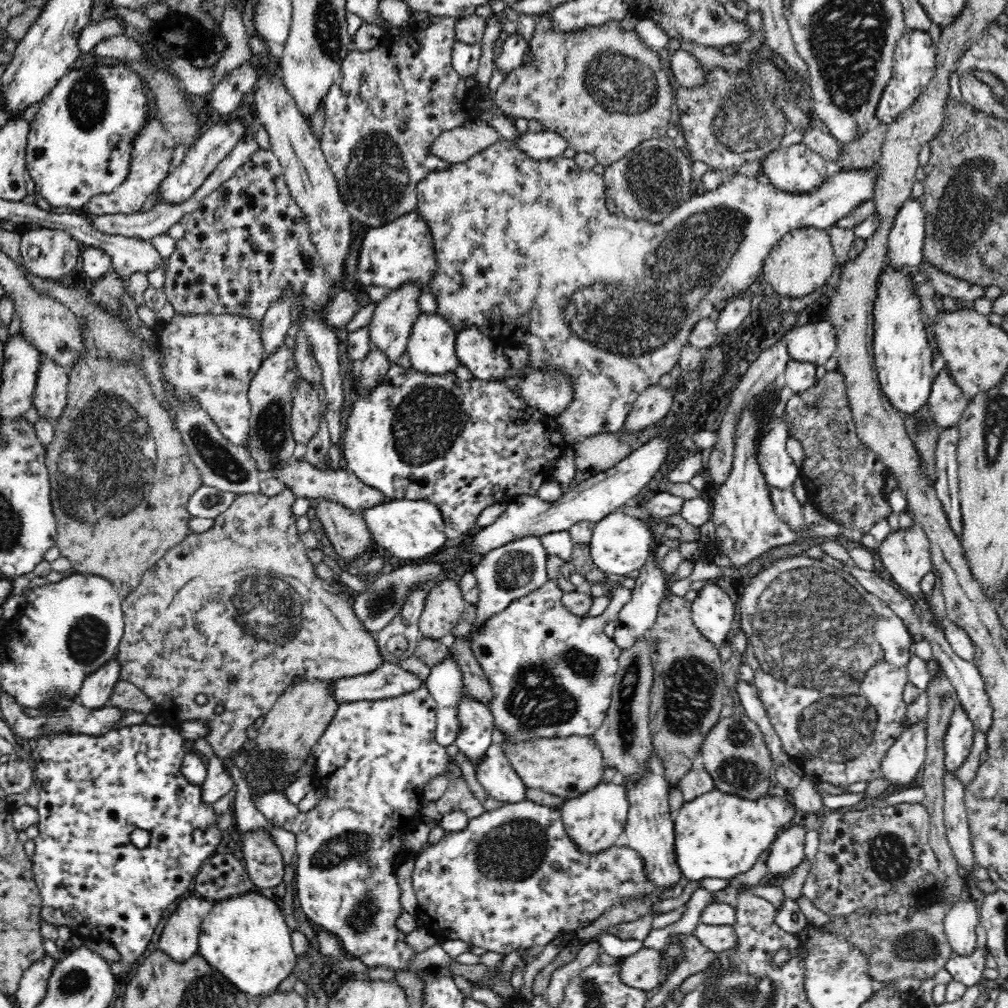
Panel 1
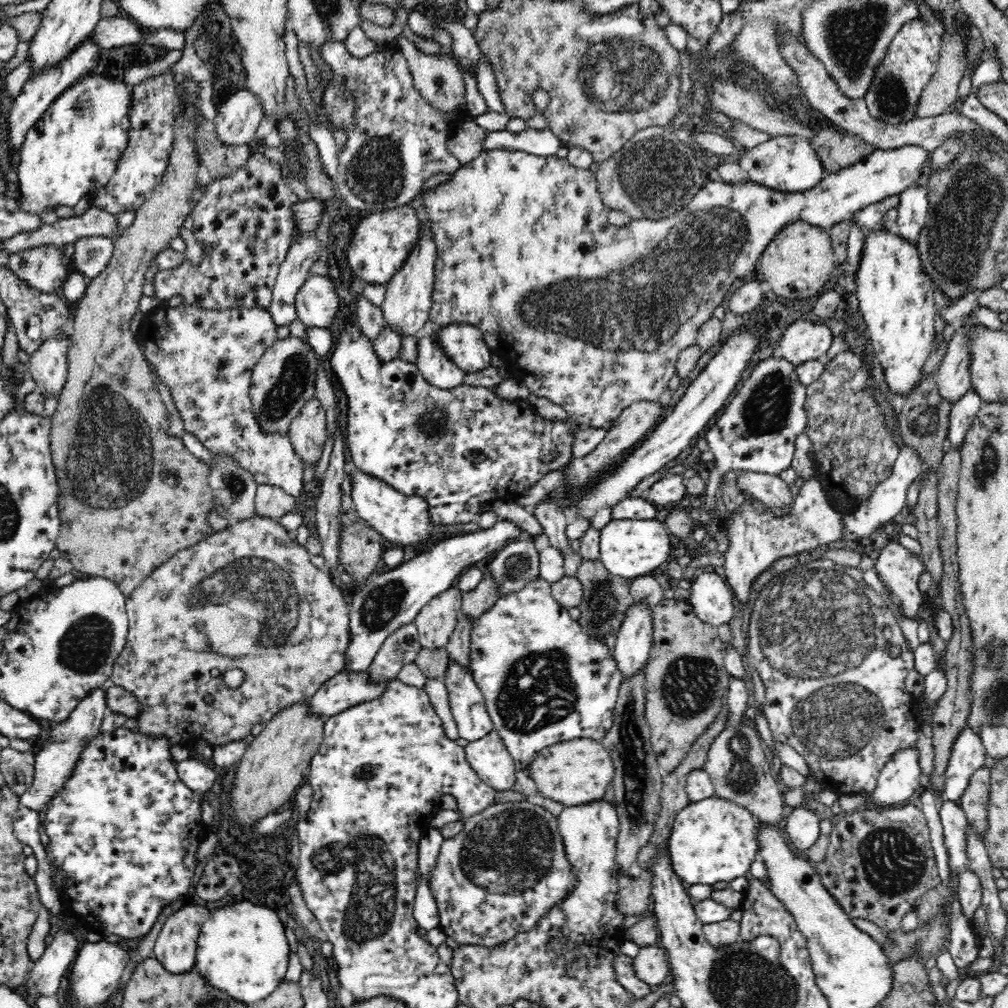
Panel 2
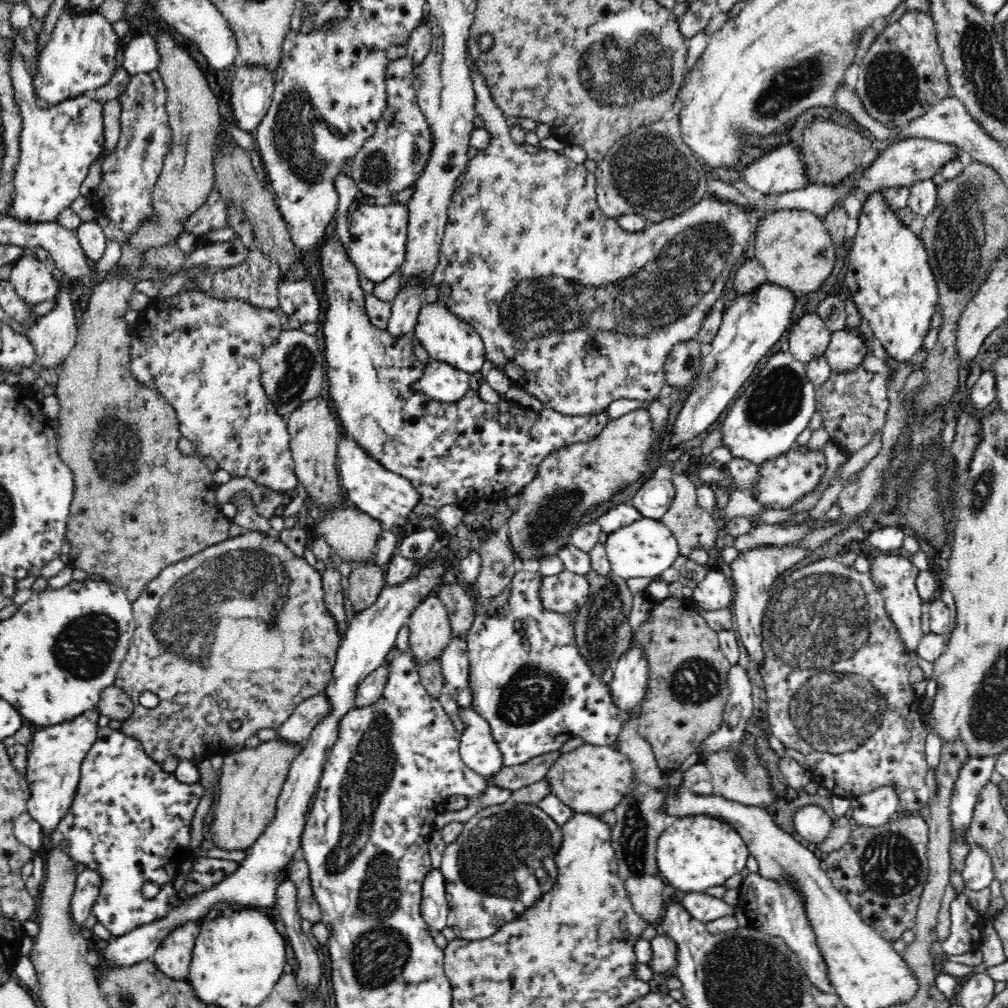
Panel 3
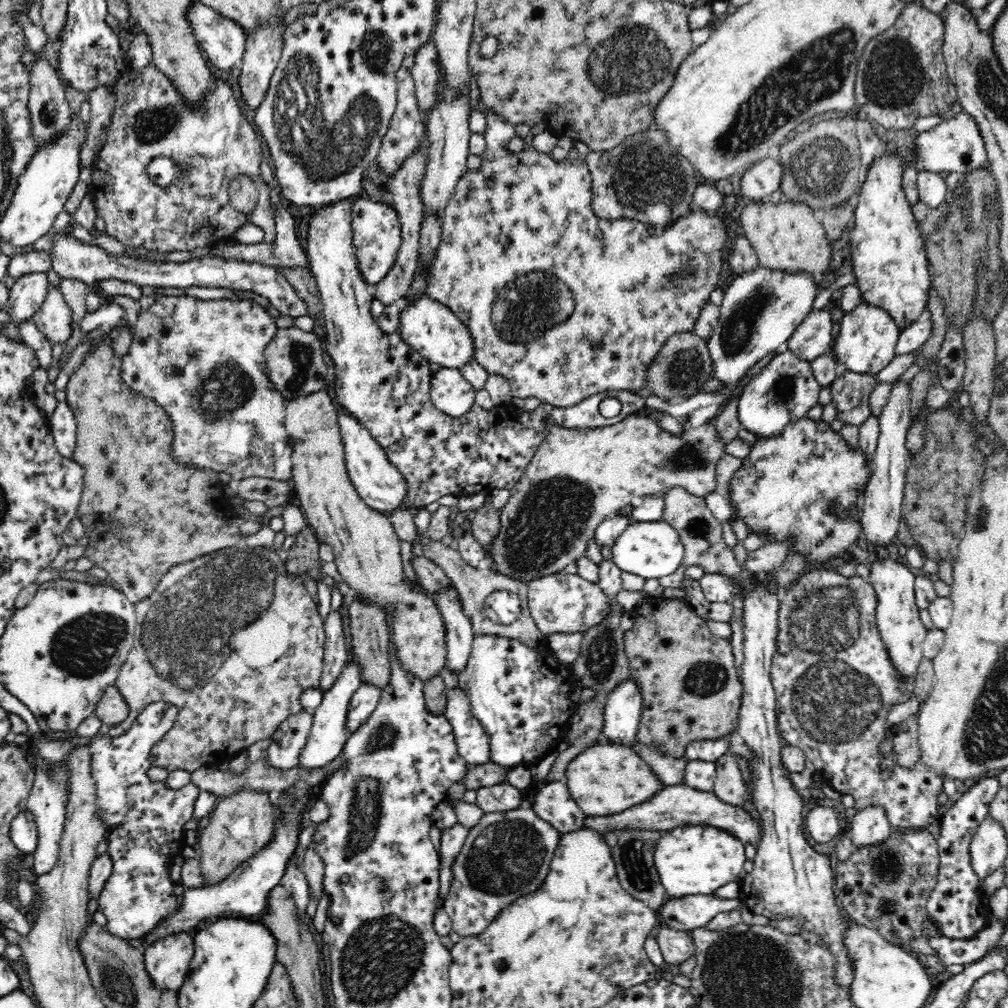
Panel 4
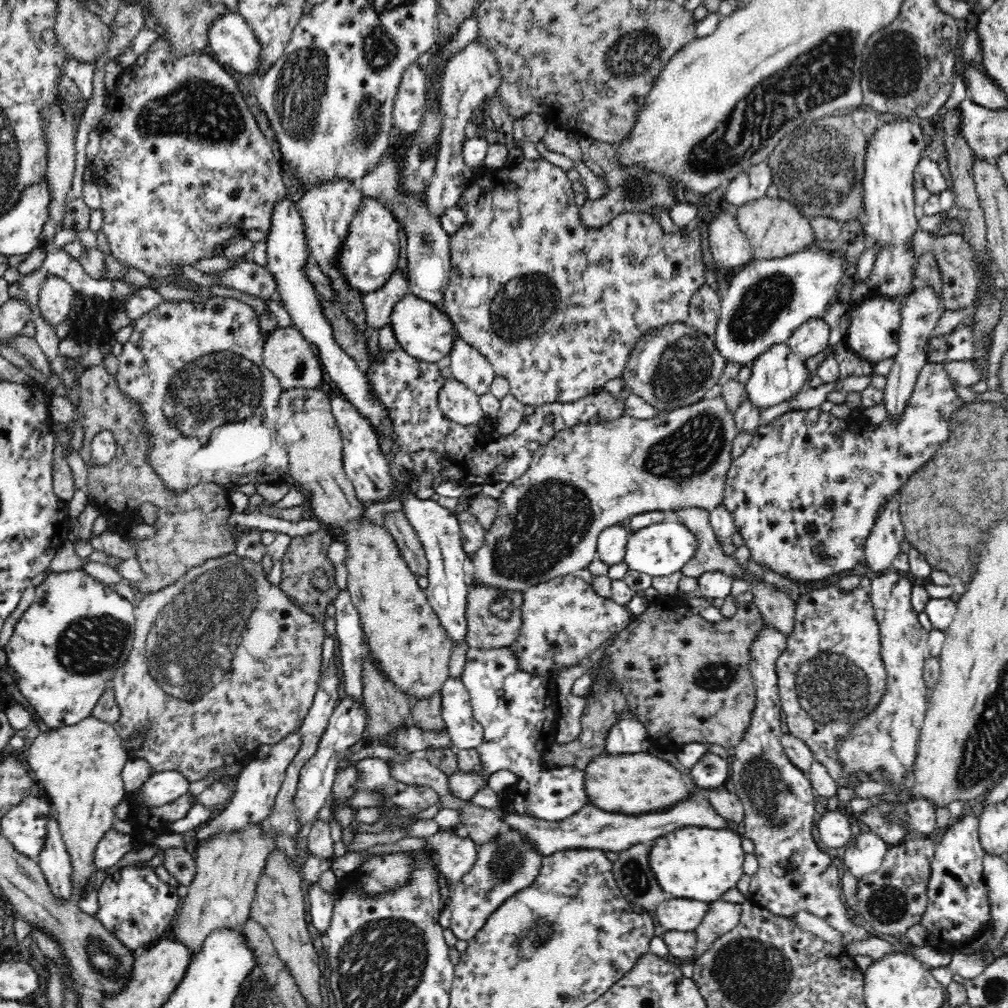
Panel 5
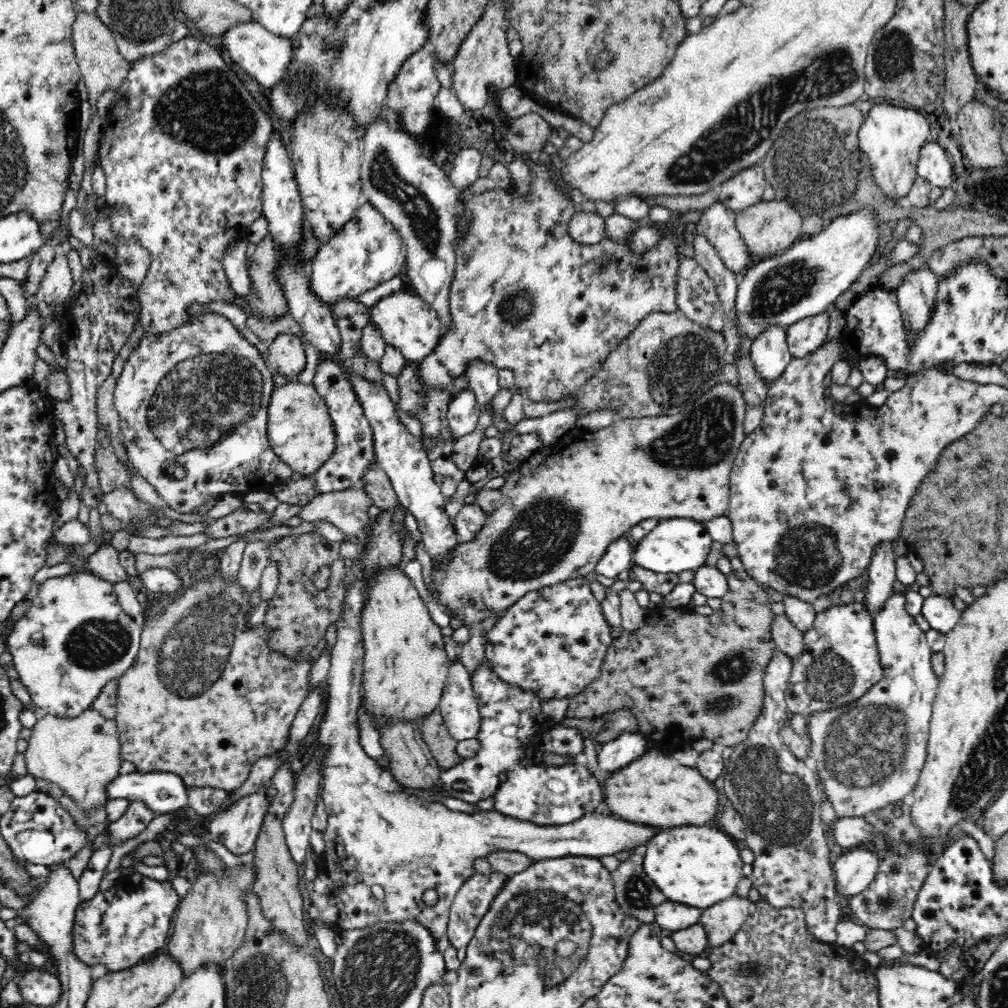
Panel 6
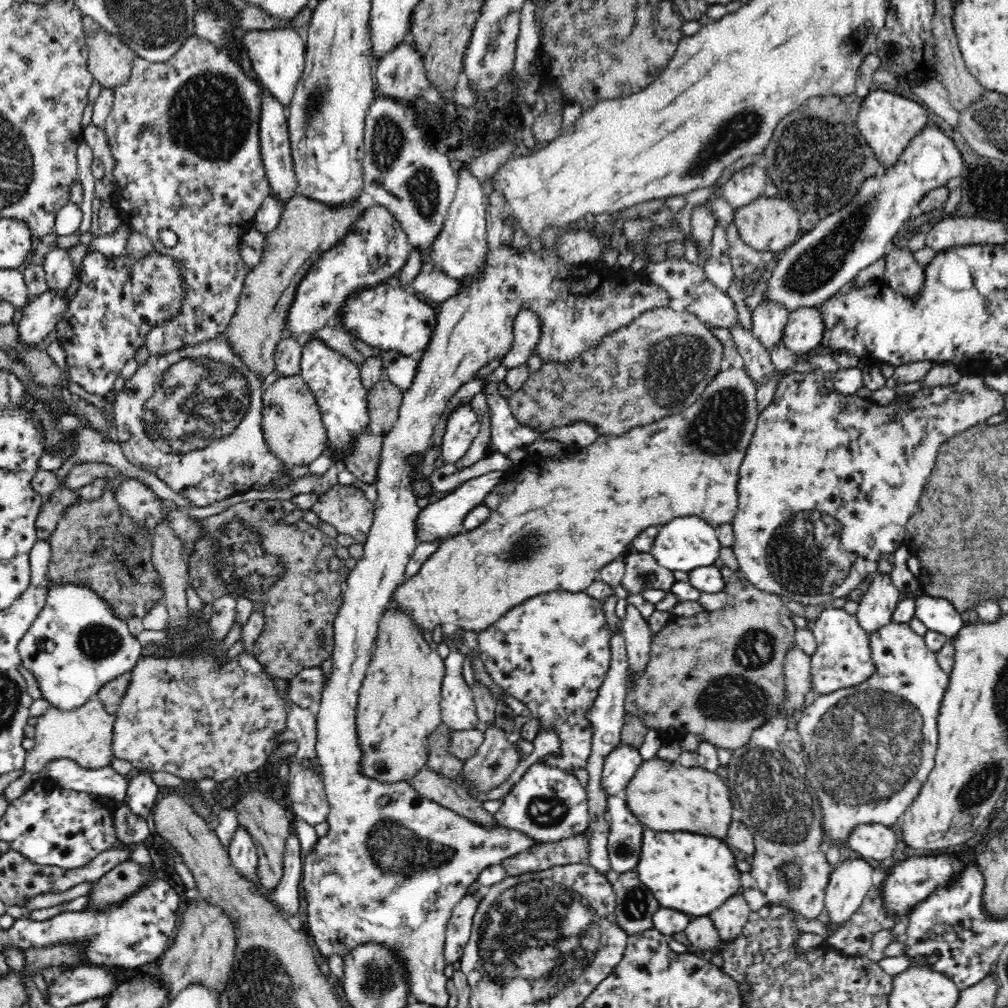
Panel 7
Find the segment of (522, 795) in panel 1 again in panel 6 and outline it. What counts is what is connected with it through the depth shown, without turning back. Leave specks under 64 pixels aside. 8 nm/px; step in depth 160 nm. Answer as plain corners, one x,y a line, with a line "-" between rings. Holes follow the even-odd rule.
459,661
450,665
438,708
452,738
457,741
477,738
481,728
478,703
470,673

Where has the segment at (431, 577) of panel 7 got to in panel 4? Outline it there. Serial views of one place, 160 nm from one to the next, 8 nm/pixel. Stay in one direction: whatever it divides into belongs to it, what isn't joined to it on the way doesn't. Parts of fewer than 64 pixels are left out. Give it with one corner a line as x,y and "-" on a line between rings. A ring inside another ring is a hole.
647,412
638,414
630,414
624,420
610,426
598,427
595,429
564,429
558,425
550,425
548,436
539,446
536,454
531,458
530,464
526,467
522,478
514,485
509,501
501,508
501,527
498,536
495,538
493,547
489,550
493,562
495,562
495,570
500,574
520,581
530,582
532,580
543,578
546,574
554,574
562,571
564,566
574,563
580,556
586,554
586,542
595,536
596,527
606,518
618,515
618,510
626,508
626,506
639,504
642,496
654,494
654,492
666,492
672,486
681,486
694,496
706,496
708,492
717,490
716,488
716,464
720,457
725,453
724,443
716,441
716,431
714,431
714,423
704,423
697,428
685,434
684,437
674,437
668,432
664,432
662,427
658,425
656,420
650,419

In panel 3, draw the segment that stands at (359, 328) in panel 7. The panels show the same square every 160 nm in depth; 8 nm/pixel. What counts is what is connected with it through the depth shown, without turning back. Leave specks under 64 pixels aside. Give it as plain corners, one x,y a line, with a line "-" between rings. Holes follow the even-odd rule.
442,303
423,305
417,318
414,335
431,358
452,365
455,369
467,372
467,374
472,375
474,372
482,370
483,364
487,360
484,341
475,328
450,313

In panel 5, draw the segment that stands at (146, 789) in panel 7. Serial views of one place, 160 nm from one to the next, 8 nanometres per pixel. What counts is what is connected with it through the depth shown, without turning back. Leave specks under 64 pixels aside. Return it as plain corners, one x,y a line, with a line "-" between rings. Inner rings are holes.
110,829
98,842
94,865
98,871
106,872
133,849
135,848
132,846
132,837
129,834
118,834

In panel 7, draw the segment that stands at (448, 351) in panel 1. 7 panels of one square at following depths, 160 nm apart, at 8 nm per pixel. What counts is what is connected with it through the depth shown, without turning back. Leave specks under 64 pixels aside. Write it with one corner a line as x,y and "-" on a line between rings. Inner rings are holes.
470,403
460,404
451,412
440,452
446,463
454,463
464,456
472,440
480,432
479,419
479,414
473,410

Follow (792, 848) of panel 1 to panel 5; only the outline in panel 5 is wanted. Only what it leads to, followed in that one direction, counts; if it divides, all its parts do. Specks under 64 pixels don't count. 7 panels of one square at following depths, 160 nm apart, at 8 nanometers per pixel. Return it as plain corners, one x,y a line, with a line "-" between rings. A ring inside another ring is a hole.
836,805
831,807
831,812
825,810
816,824
816,830
828,848
844,846
851,836
847,812

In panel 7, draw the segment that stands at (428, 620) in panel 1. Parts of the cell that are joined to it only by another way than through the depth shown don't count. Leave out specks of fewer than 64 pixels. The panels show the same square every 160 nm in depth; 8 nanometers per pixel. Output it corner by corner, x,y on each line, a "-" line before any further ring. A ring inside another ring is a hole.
300,375
282,377
266,385
263,392
262,426
272,454
287,466
308,466
326,451
327,430
314,393
-
392,598
378,622
378,634
376,634
371,663
368,664
357,704
356,725
358,725
358,740
363,752
361,769
368,778
388,783
408,781
424,764
427,764
428,734
432,734
432,730
436,730
443,722
439,704
445,664
438,651
432,650
423,635
424,630
412,621
410,613
402,611

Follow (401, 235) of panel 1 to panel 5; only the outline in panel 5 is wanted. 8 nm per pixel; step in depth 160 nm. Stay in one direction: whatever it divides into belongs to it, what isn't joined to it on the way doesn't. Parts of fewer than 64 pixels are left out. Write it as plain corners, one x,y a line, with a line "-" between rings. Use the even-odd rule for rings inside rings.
363,197
352,219
348,238
337,258
337,266
352,288
363,294
378,290
388,282
388,278
398,268
400,225
392,211
378,199

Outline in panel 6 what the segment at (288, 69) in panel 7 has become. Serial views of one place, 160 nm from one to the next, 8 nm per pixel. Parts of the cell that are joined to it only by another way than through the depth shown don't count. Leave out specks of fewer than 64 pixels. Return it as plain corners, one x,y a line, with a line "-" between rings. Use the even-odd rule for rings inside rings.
256,21
240,22
240,24
230,26
222,34
221,44
222,48
229,53
232,61
244,72
254,77
264,90
276,86
284,78
286,68
288,68
290,58
292,58
292,41
290,38
278,37

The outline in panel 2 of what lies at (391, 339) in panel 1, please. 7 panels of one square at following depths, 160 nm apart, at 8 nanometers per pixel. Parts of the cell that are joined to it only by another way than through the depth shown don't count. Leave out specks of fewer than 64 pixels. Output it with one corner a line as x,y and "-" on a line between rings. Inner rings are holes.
422,221
420,242
414,246
404,266
387,282
385,298
380,306
384,328
400,333
400,337
414,336
428,322
434,286
434,260
436,244
430,229
430,221

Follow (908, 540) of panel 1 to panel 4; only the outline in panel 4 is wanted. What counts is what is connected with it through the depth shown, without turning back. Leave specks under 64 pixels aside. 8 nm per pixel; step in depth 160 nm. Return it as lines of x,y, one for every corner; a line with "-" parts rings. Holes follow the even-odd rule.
886,553
882,558
874,561
870,566
868,582
872,584
878,596
878,608
876,608
876,623
880,631
882,641
888,649
890,661
903,678
916,674
918,665
923,658
922,644
928,630
920,619
919,607
915,598
914,573
895,558
894,553

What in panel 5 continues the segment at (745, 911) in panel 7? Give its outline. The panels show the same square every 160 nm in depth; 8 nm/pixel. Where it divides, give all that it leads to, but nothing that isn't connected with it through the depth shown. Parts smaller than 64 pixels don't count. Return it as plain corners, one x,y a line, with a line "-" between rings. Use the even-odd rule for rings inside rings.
714,901
709,906
706,916
696,928
696,950
690,960
698,960
710,950
710,946
718,936
730,932
739,925
743,915
741,904

